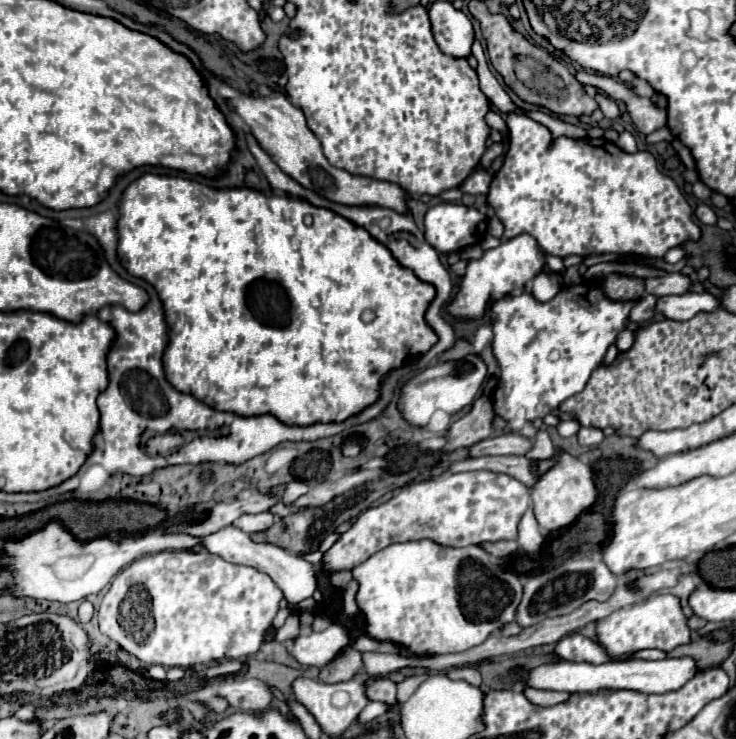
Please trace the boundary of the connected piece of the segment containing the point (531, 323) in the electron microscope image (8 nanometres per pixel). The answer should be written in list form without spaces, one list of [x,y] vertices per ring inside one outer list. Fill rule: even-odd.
[[[582,282],[576,286],[564,286],[550,302],[538,302],[534,294],[522,292],[518,296],[504,296],[492,304],[494,314],[494,340],[492,350],[500,364],[500,386],[494,392],[494,410],[504,420],[514,420],[520,410],[534,422],[556,410],[566,398],[584,390],[592,372],[602,366],[606,350],[616,344],[618,334],[628,326],[630,310],[638,300],[612,300],[604,294],[596,282]]]

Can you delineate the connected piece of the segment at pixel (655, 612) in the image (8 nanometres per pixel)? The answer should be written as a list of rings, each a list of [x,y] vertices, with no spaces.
[[[660,594],[646,598],[634,606],[620,608],[598,622],[598,642],[610,650],[616,658],[640,648],[660,648],[664,652],[674,650],[680,644],[690,644],[690,628],[686,626],[686,616],[682,614],[680,602],[672,594]]]

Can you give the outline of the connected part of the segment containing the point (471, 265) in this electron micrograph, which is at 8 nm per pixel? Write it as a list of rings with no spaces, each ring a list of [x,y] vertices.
[[[520,234],[512,240],[504,240],[500,246],[486,250],[482,258],[468,262],[466,274],[460,280],[460,292],[450,304],[450,312],[458,318],[482,318],[492,292],[502,296],[510,294],[512,288],[522,288],[536,274],[544,272],[544,268],[546,264],[542,260],[542,250],[534,236]]]

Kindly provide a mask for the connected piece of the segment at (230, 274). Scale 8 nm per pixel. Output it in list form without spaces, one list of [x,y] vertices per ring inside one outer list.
[[[144,174],[142,178],[134,180],[122,194],[118,220],[118,258],[132,276],[152,284],[164,304],[166,322],[170,326],[170,344],[164,352],[164,370],[168,382],[180,392],[190,394],[216,410],[226,410],[240,416],[272,414],[288,426],[344,422],[346,418],[356,416],[378,402],[382,380],[390,370],[404,364],[406,354],[426,354],[438,342],[436,332],[424,318],[436,296],[434,286],[418,280],[412,270],[400,266],[390,250],[386,250],[386,246],[374,240],[360,226],[334,214],[332,210],[312,206],[300,198],[264,196],[248,188],[216,190],[180,176]]]

